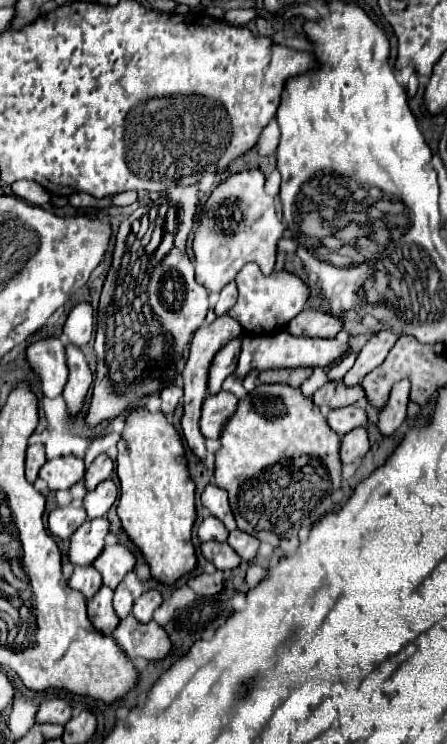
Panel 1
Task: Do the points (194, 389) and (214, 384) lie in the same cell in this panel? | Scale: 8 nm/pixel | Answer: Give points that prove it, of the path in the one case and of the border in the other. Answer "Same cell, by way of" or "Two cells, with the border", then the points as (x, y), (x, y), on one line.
Two cells, with the border (208, 394), (209, 369), (215, 355), (225, 345), (228, 345), (229, 341), (239, 338), (242, 330)

